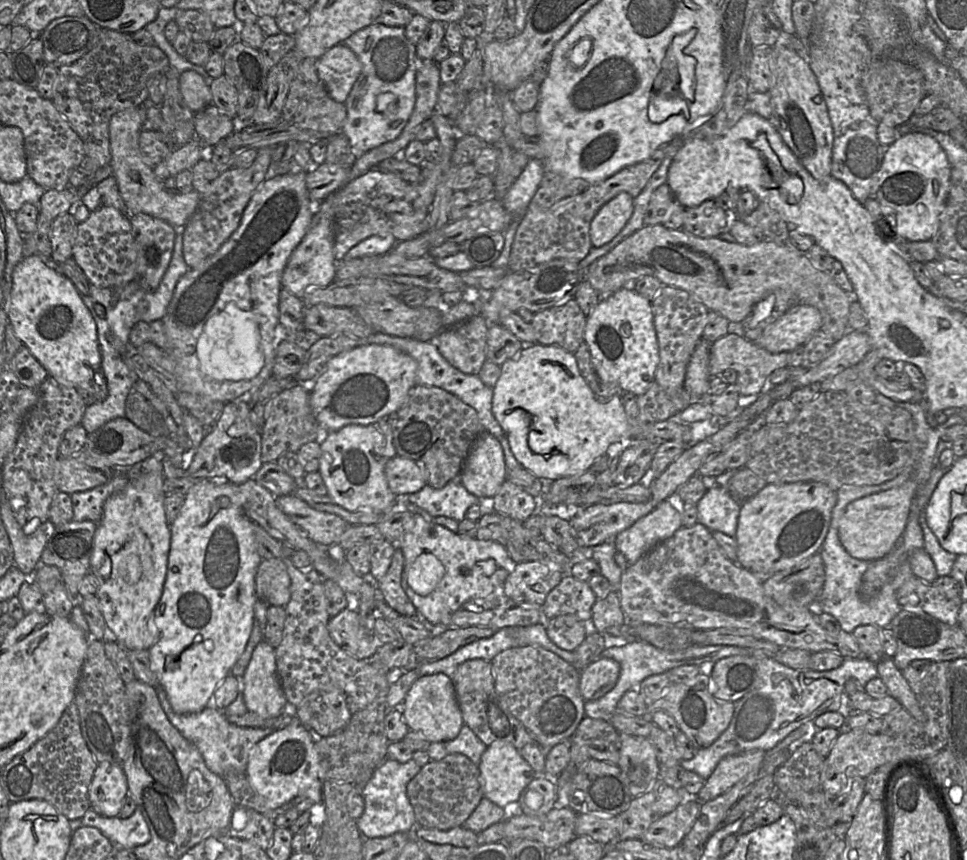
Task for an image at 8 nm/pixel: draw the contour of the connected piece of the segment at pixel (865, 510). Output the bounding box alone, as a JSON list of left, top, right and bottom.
[838,479,919,561]

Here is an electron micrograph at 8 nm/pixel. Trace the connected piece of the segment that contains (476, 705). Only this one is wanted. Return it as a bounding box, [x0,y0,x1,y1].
[453,659,535,750]

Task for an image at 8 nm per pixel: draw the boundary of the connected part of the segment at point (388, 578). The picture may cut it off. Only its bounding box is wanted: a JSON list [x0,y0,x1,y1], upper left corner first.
[377,547,418,617]

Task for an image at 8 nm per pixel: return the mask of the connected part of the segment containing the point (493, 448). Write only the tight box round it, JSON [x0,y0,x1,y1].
[461,432,508,499]

